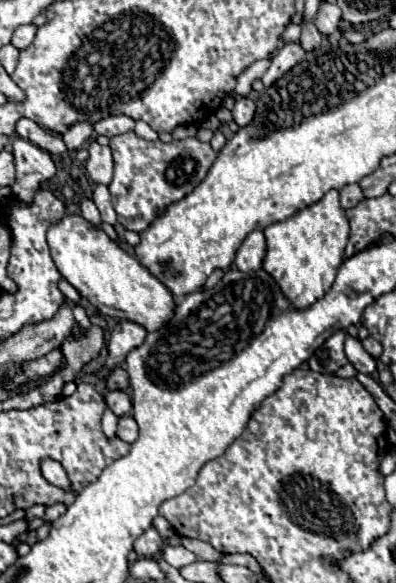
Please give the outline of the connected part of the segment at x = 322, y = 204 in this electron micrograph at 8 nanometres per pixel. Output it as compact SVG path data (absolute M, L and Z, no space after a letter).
M328 190L322 200L298 210L284 222L264 228L268 252L264 258L264 270L276 278L286 298L296 308L310 306L316 298L322 298L336 278L340 264L344 262L344 248L348 242L348 220L340 206L338 190Z

